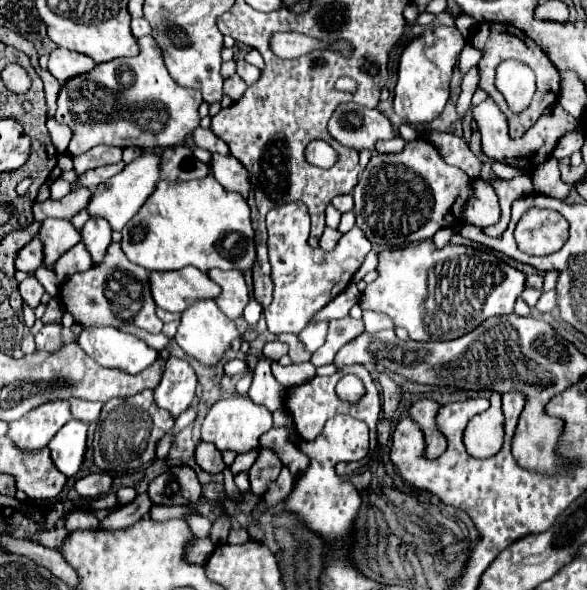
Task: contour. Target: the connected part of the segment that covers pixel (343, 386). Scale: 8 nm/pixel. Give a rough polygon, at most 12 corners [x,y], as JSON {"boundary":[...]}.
{"boundary":[[352,374],[341,378],[335,390],[341,400],[357,403],[365,394]]}

